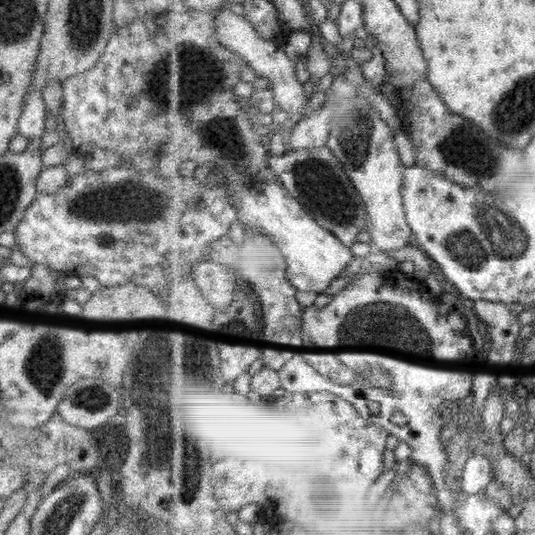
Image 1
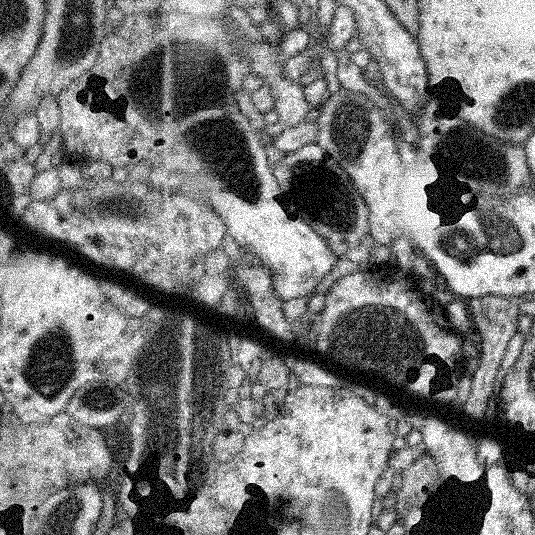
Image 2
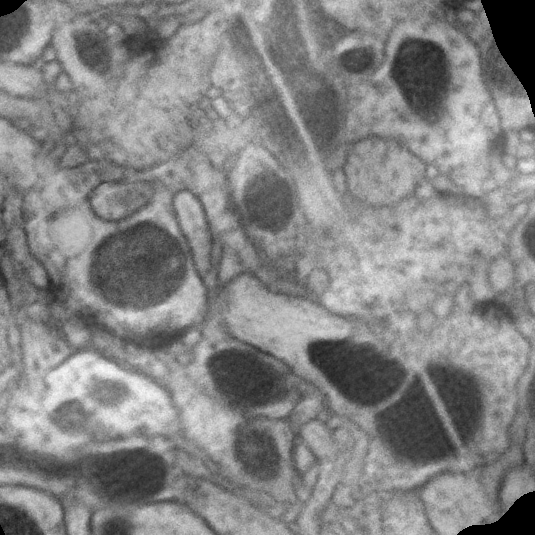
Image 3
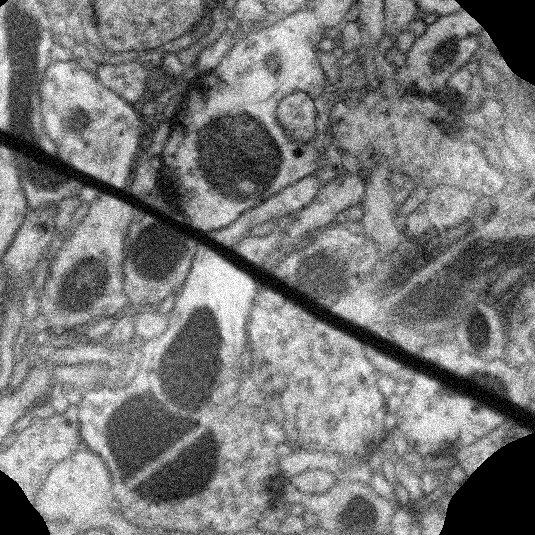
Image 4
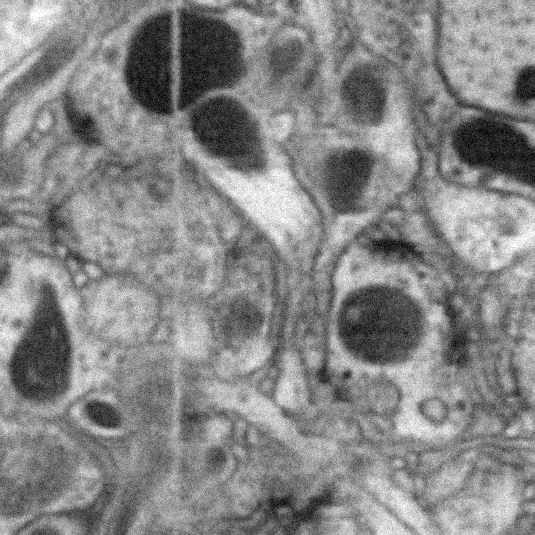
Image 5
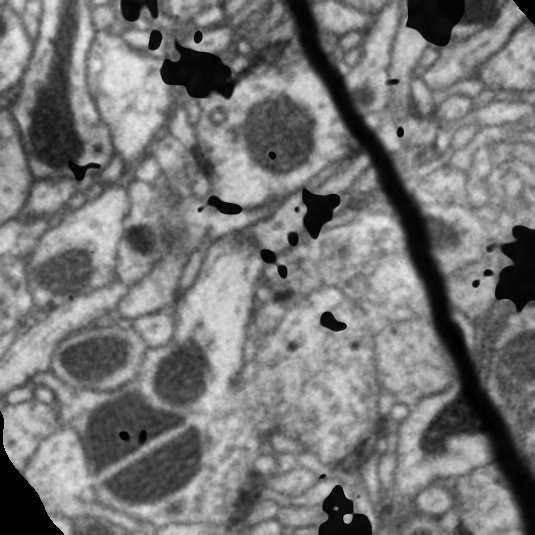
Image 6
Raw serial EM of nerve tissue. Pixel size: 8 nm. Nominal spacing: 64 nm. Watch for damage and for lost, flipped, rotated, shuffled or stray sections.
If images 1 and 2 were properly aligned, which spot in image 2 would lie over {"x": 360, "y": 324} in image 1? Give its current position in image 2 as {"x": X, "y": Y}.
{"x": 352, "y": 331}

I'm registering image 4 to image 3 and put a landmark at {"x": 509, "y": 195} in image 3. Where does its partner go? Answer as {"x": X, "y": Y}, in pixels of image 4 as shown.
{"x": 395, "y": 471}

